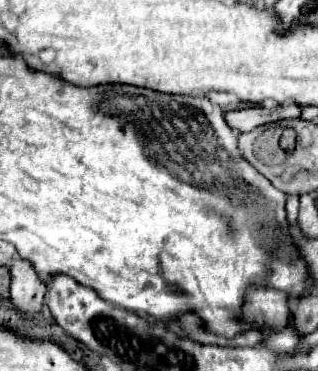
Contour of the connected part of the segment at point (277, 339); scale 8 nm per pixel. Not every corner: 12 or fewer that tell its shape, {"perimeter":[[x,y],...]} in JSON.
{"perimeter":[[294,324],[270,334],[264,344],[274,352],[290,354],[302,338]]}

